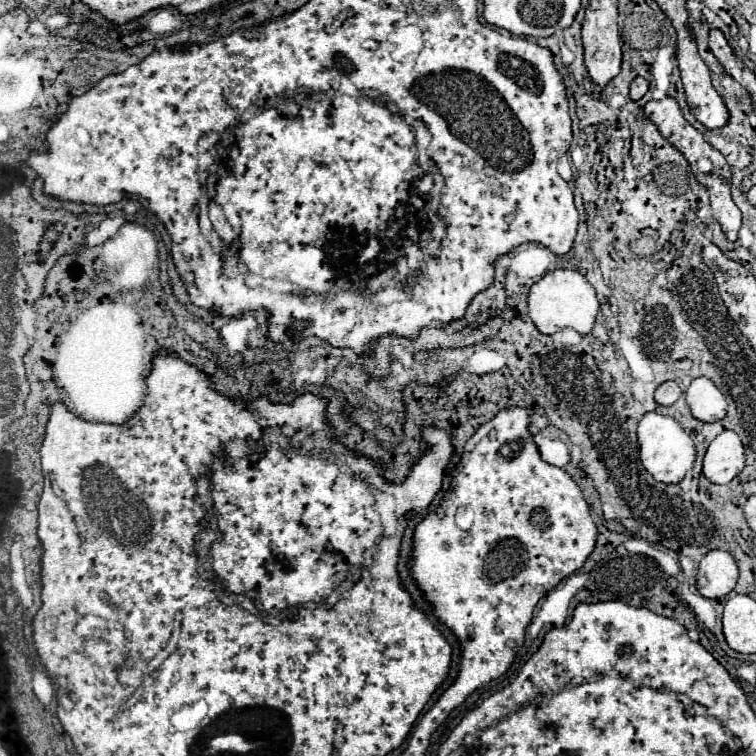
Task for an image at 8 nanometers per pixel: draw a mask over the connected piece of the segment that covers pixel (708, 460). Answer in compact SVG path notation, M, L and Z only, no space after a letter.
M731 430L721 432L705 452L705 478L713 484L729 484L745 466L745 448Z

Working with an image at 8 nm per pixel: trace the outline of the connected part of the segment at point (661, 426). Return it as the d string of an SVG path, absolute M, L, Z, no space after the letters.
M649 412L643 416L637 428L637 440L639 440L639 458L643 468L663 484L677 484L685 478L685 474L693 468L695 460L695 444L685 434L685 430L669 416L661 416L655 412Z

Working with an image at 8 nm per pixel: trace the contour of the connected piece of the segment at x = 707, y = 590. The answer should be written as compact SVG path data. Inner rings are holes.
M711 550L703 556L697 572L697 590L705 598L723 598L737 584L737 564L725 550Z

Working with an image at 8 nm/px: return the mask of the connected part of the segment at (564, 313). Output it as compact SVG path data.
M553 270L547 272L539 282L529 290L529 318L541 334L555 334L563 328L573 328L581 336L587 336L593 330L595 316L599 312L599 300L595 288L579 274L577 270Z

